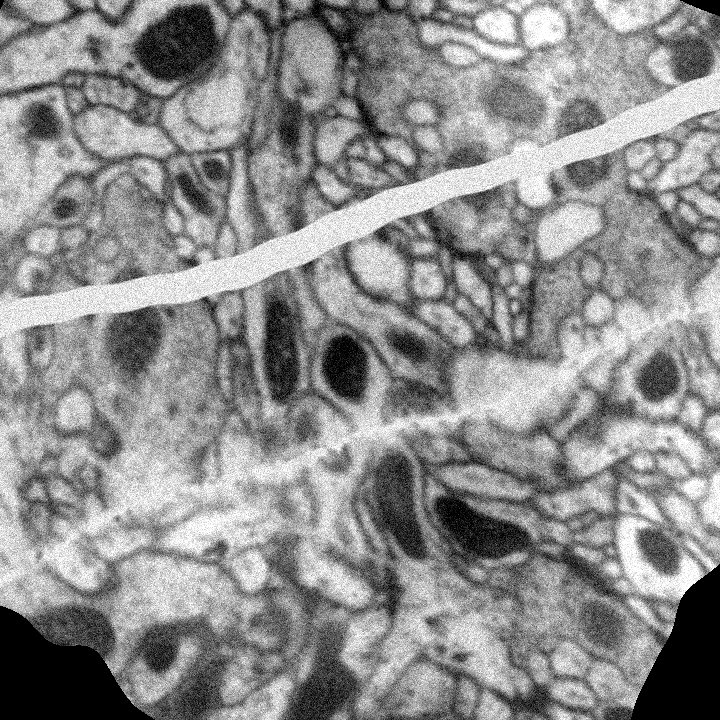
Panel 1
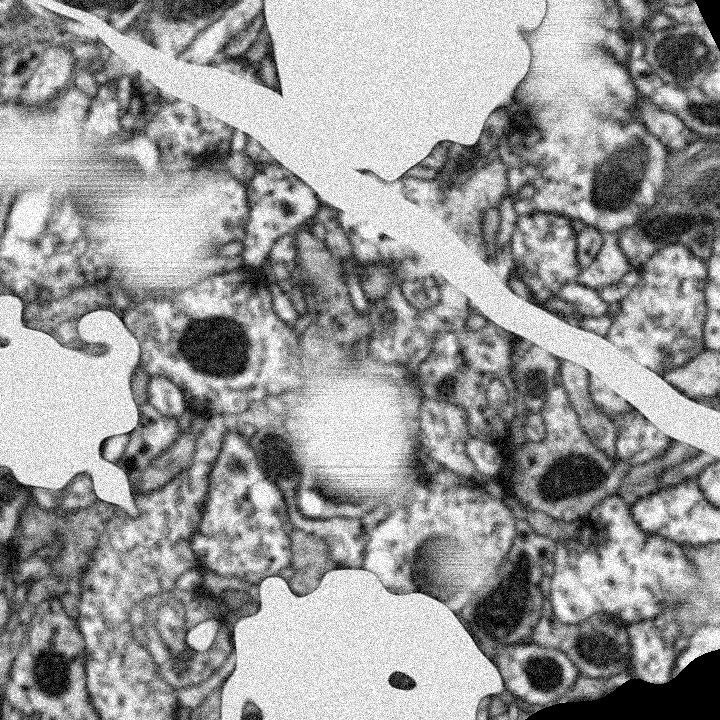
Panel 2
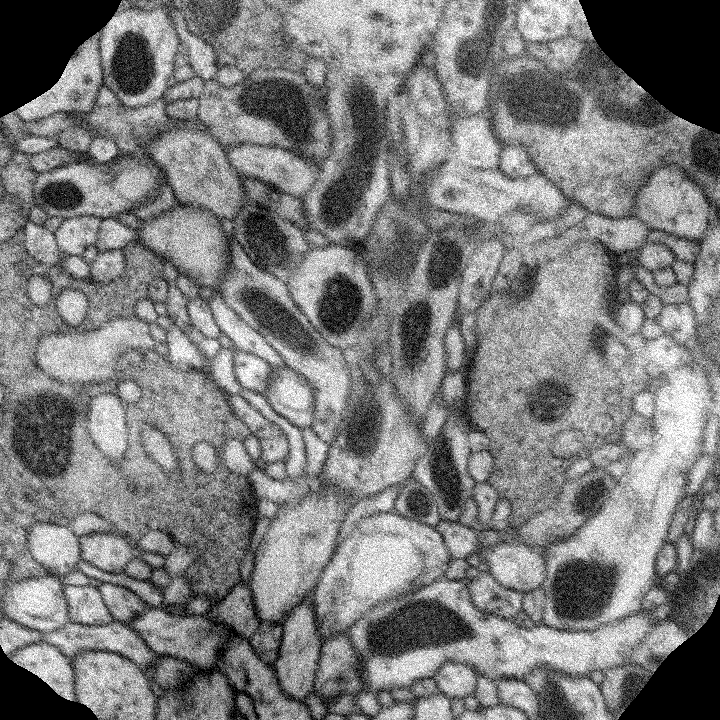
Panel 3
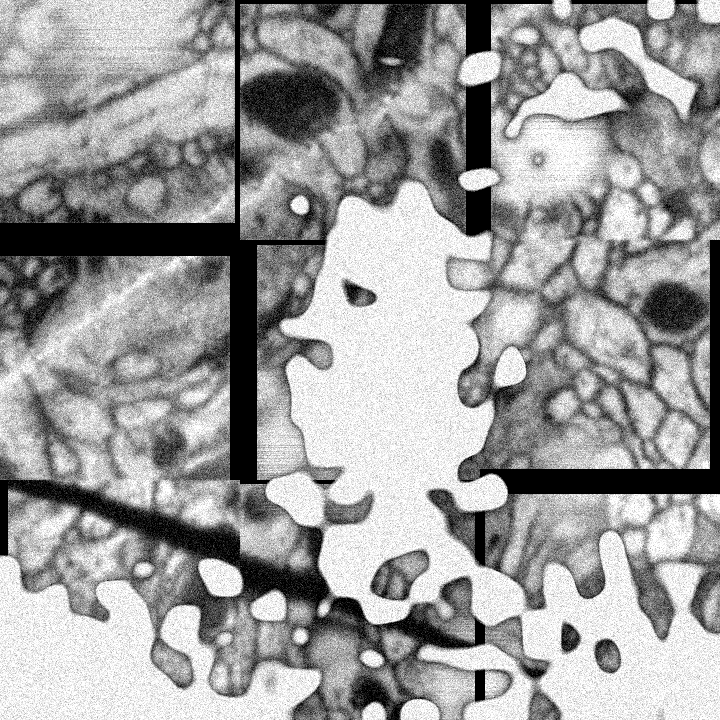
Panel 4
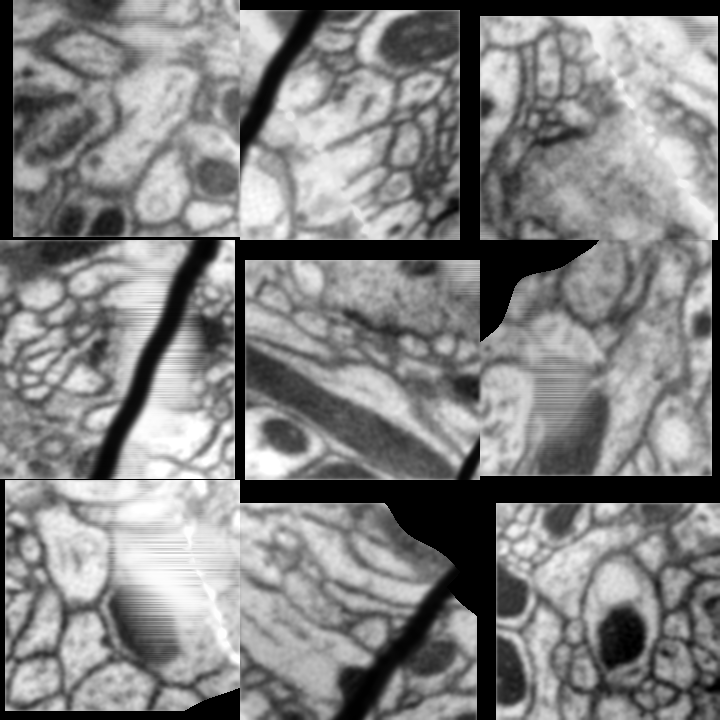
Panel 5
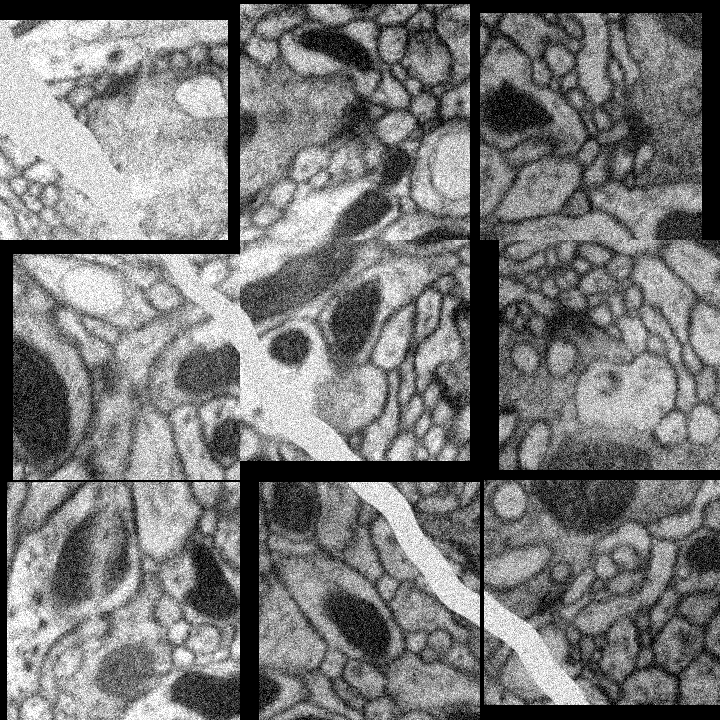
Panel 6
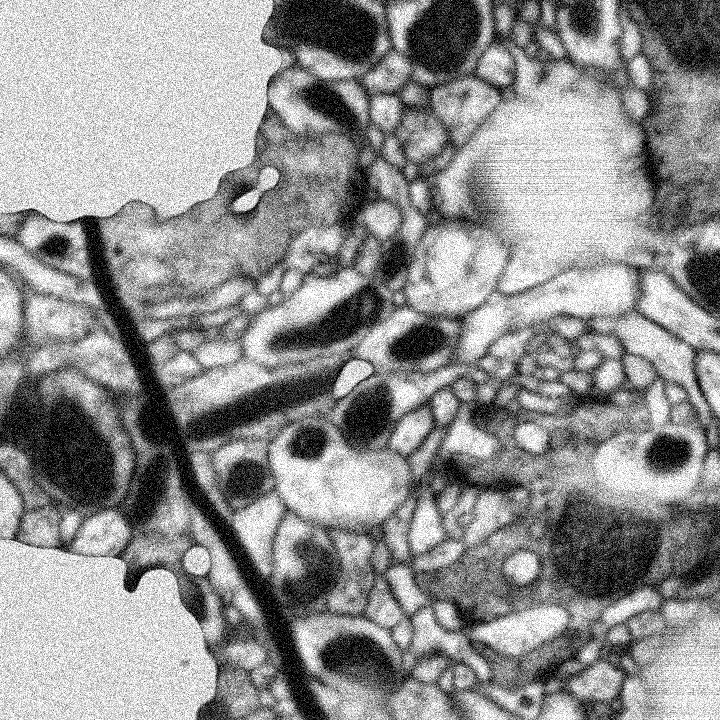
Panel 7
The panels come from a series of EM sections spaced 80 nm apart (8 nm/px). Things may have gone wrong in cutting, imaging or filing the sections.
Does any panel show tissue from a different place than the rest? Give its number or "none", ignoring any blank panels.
2

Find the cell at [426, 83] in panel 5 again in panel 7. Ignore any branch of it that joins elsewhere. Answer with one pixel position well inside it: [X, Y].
[498, 65]

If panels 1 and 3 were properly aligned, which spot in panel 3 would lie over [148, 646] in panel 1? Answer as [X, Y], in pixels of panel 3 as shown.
[655, 121]

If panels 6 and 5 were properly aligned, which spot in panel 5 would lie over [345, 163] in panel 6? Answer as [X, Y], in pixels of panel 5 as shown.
[476, 383]

